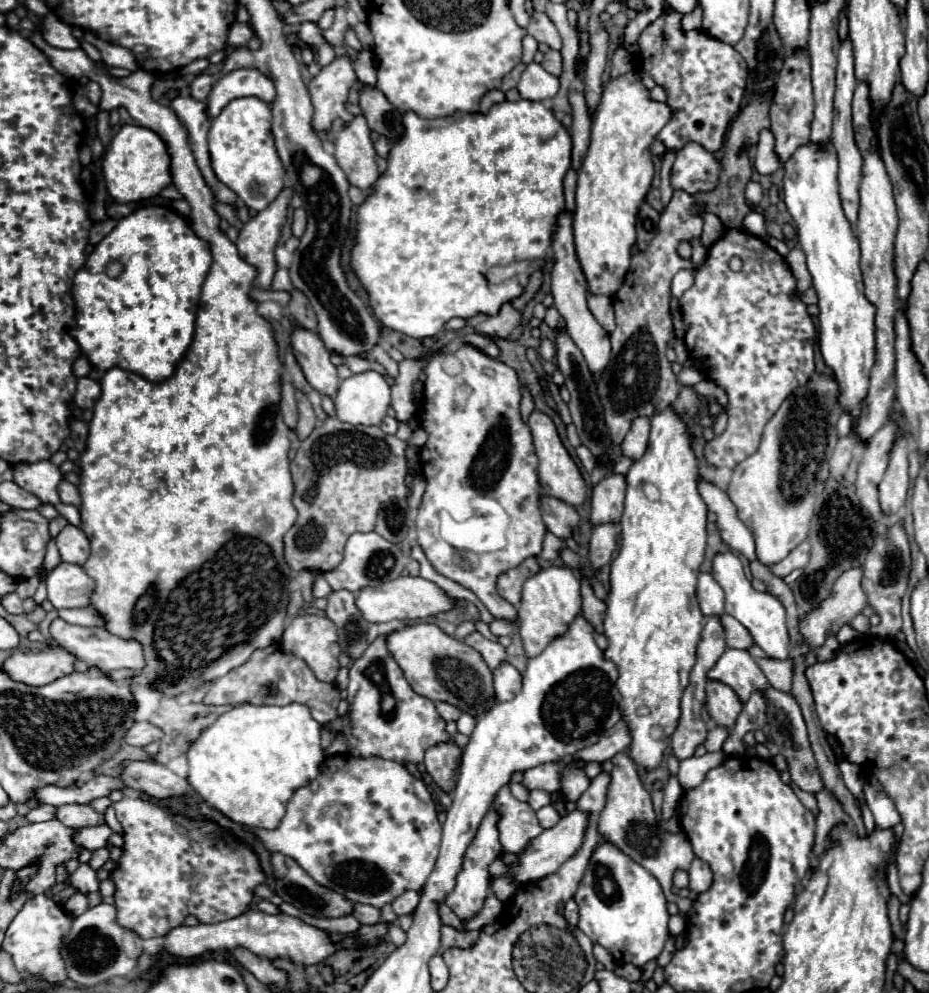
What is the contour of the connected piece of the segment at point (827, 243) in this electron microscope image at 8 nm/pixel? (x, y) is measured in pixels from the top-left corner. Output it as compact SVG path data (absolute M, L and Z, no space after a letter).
M805 143L801 145L785 163L783 177L783 199L797 227L797 241L801 251L807 257L807 269L813 277L813 287L819 295L819 349L825 363L831 367L835 379L841 387L841 403L851 411L853 417L859 415L859 405L867 395L869 387L869 371L875 361L875 305L865 297L865 287L859 269L859 241L853 233L851 223L843 213L843 205L839 199L837 185L837 157L833 143Z

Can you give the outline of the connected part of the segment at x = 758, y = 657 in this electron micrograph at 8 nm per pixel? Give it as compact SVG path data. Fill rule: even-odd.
M753 645L749 649L749 653L763 669L771 687L775 687L777 691L783 691L783 693L791 693L791 681L793 681L793 669L795 669L791 657L787 657L783 661L775 661L775 659L767 657L763 653L763 649L759 649L757 645Z

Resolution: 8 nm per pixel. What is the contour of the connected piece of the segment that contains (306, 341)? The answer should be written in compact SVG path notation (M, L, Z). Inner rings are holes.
M297 327L291 335L291 345L309 385L321 395L335 397L341 379L337 375L337 367L331 363L331 353L325 349L323 341L319 341L315 333Z

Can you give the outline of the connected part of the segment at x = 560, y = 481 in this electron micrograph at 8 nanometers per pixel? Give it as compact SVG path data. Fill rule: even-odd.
M533 411L529 417L529 429L533 433L533 445L535 445L535 453L539 457L539 483L541 483L541 491L549 497L559 497L559 501L571 505L571 507L579 507L585 503L587 499L587 485L575 465L575 461L569 457L567 449L563 447L557 429L553 425L553 421L539 413Z

